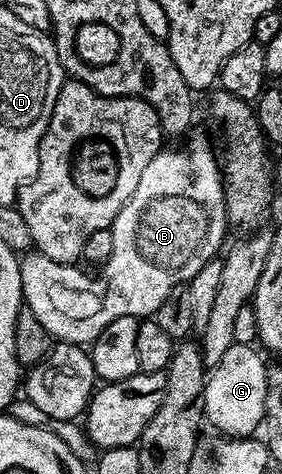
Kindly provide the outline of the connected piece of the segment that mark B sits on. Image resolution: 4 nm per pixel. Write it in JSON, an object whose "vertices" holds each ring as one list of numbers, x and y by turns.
{"vertices":[[192,136,188,137,190,140,185,152,166,147,157,152,151,162,147,162,139,178,139,186,135,186,135,194,127,198,113,223,113,253,103,264,105,280,92,280,77,266,60,264,36,250,30,250,20,257,24,307,29,308,39,322,43,322,54,341,89,346,99,338,99,334,103,334,107,326,111,326,111,322,115,322,115,318,152,317,159,306,163,306,163,298,167,298,173,288,188,285,195,274,203,270,205,263,214,259,221,247,226,247,225,232,228,233,230,227,229,219,225,216,225,185,219,156,214,145,212,148,203,137]]}

